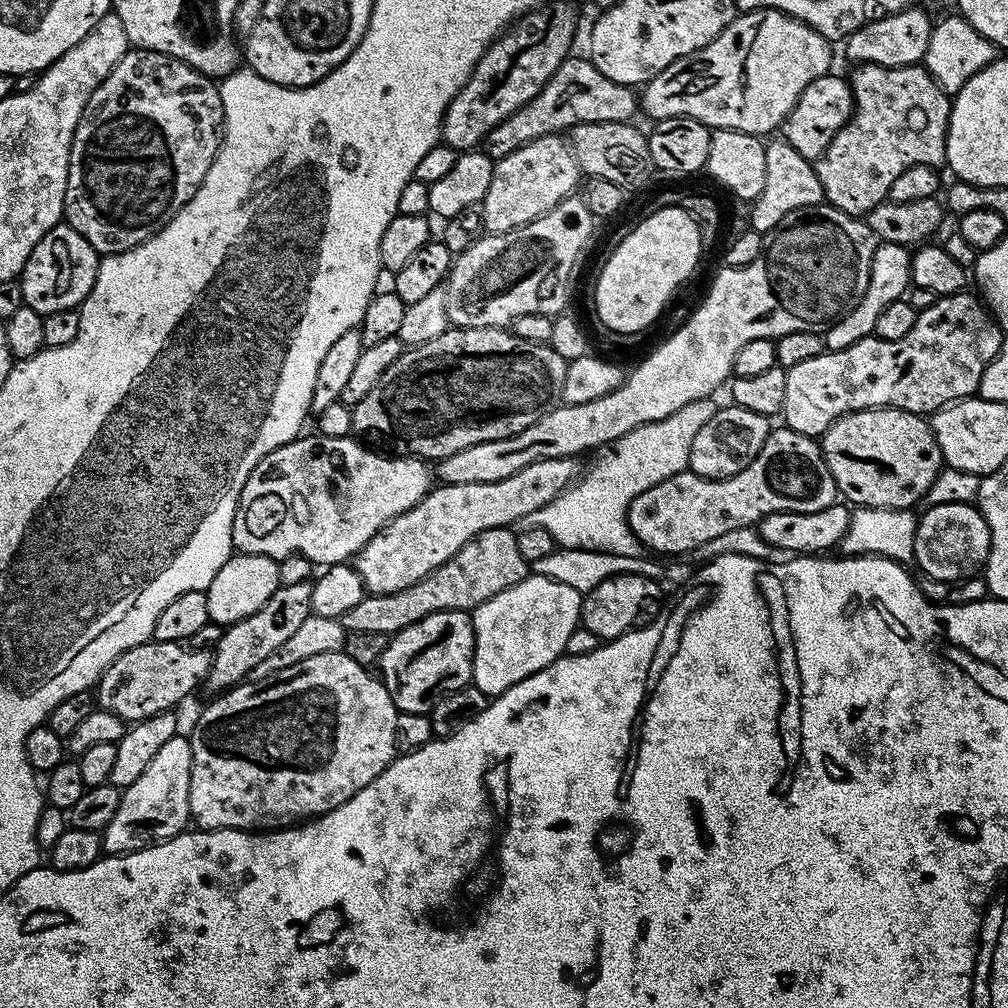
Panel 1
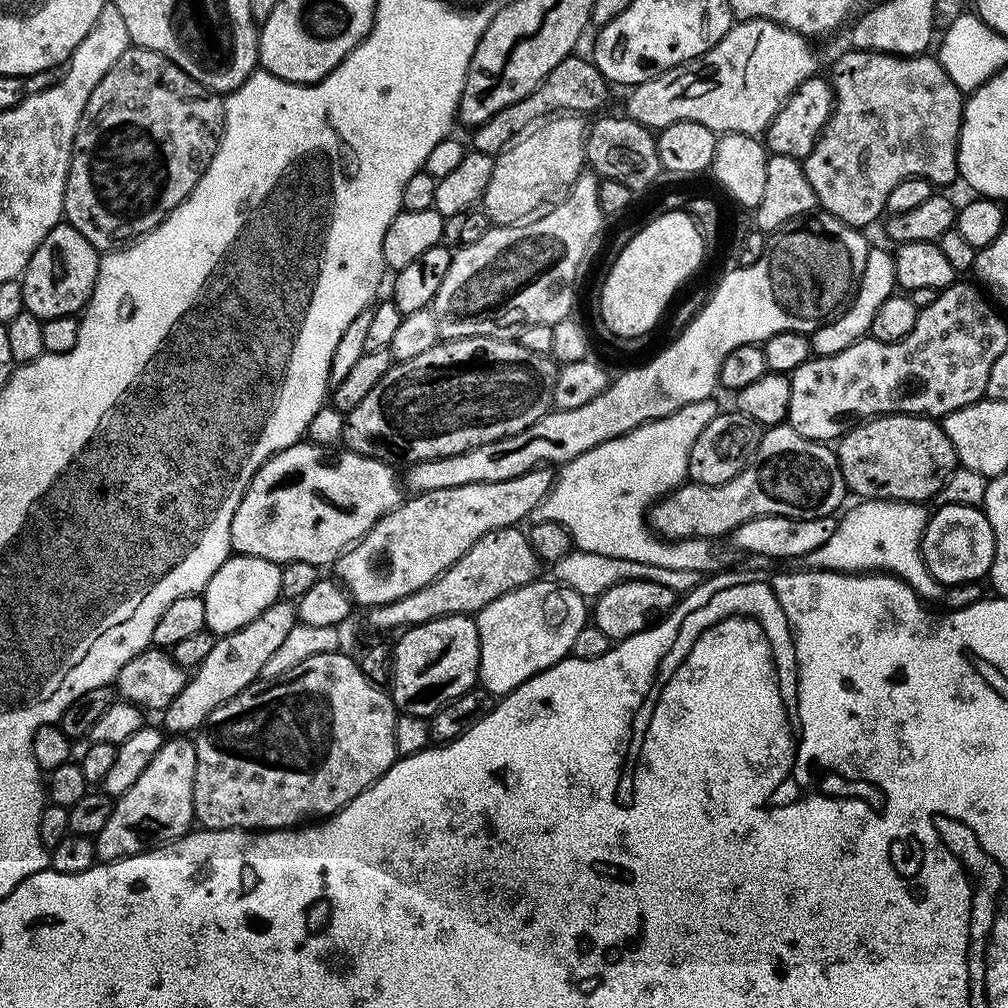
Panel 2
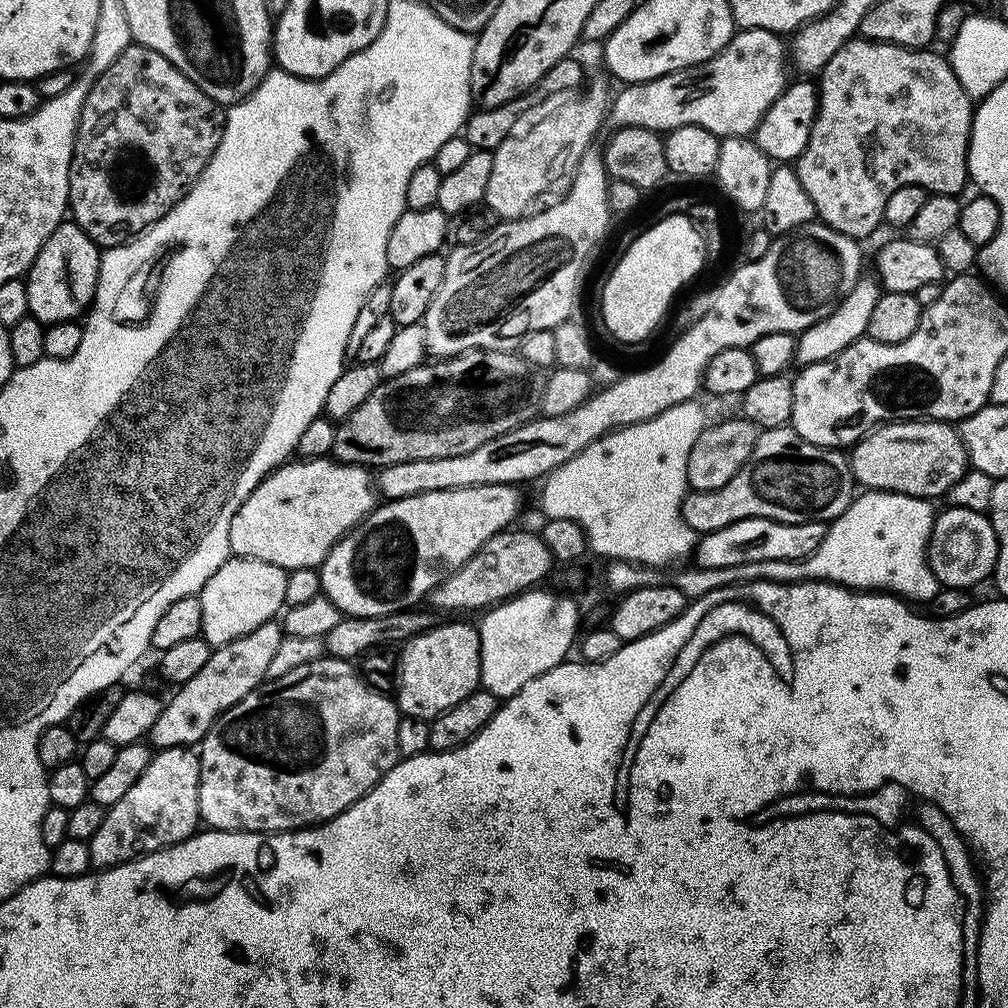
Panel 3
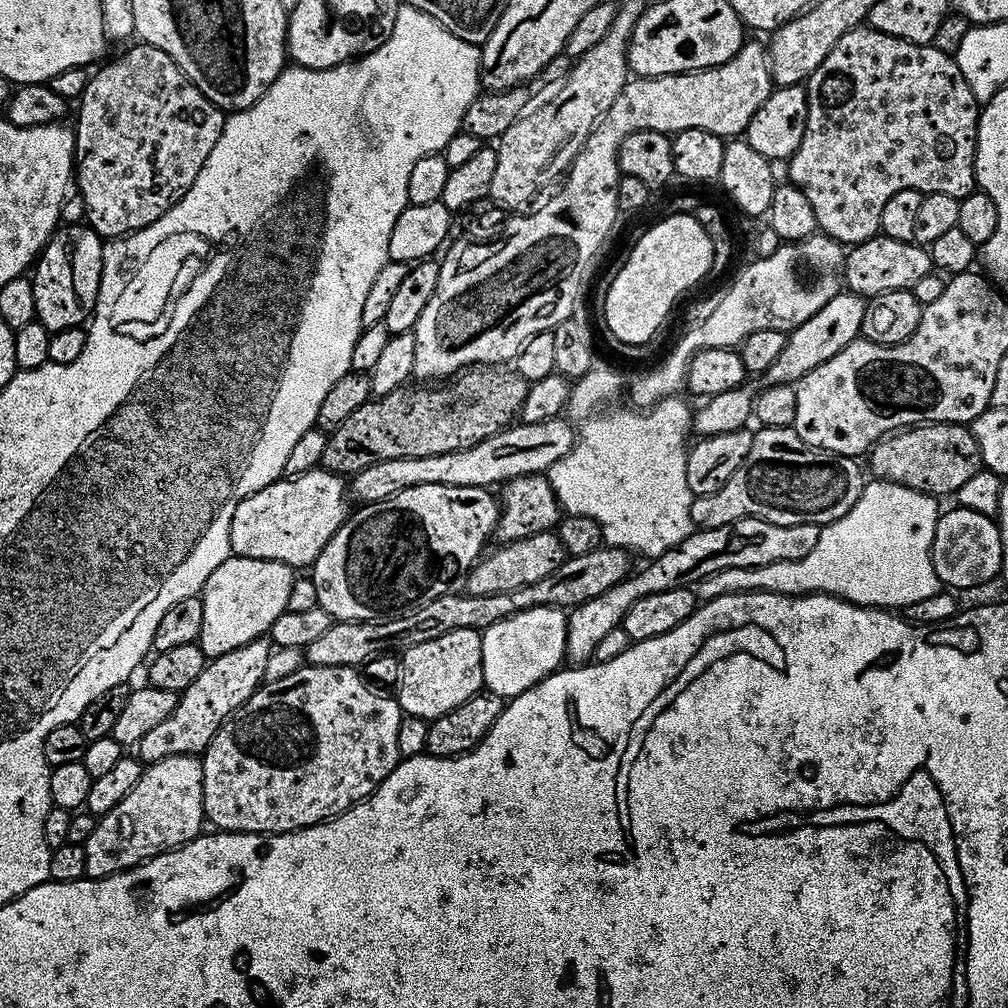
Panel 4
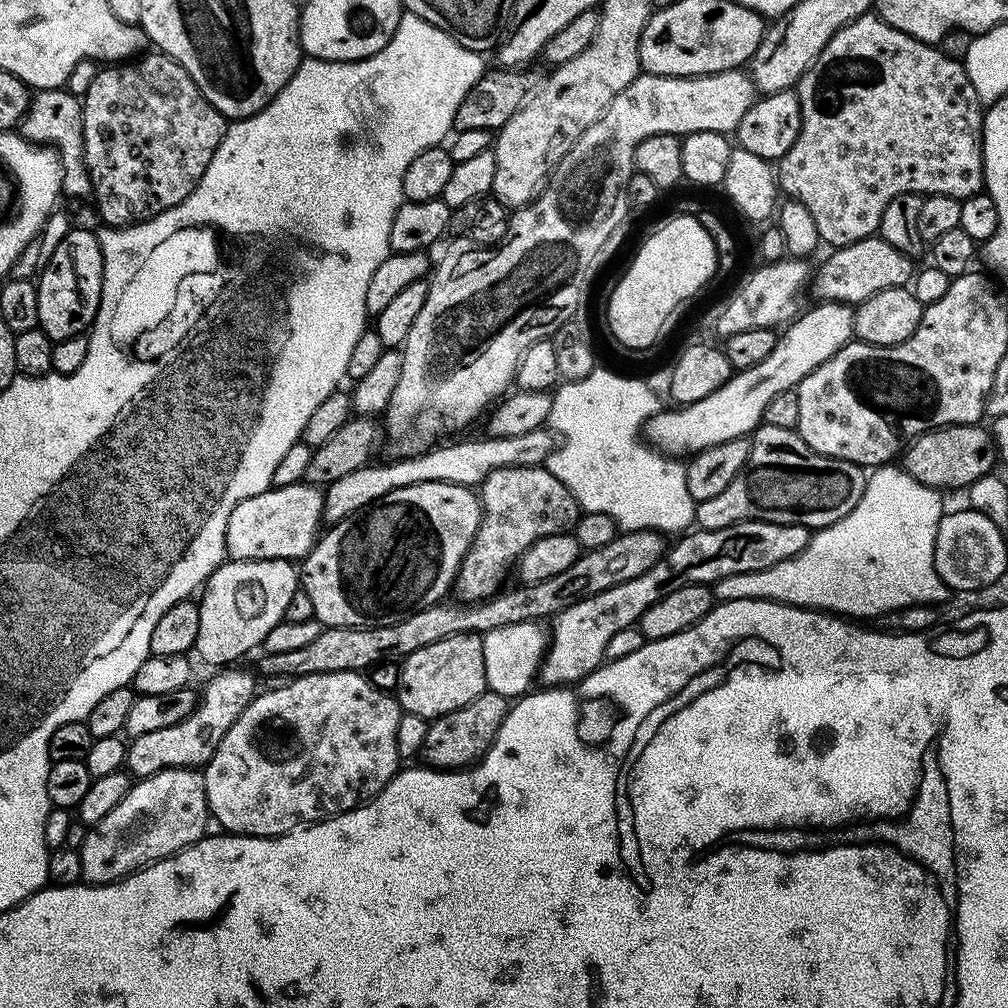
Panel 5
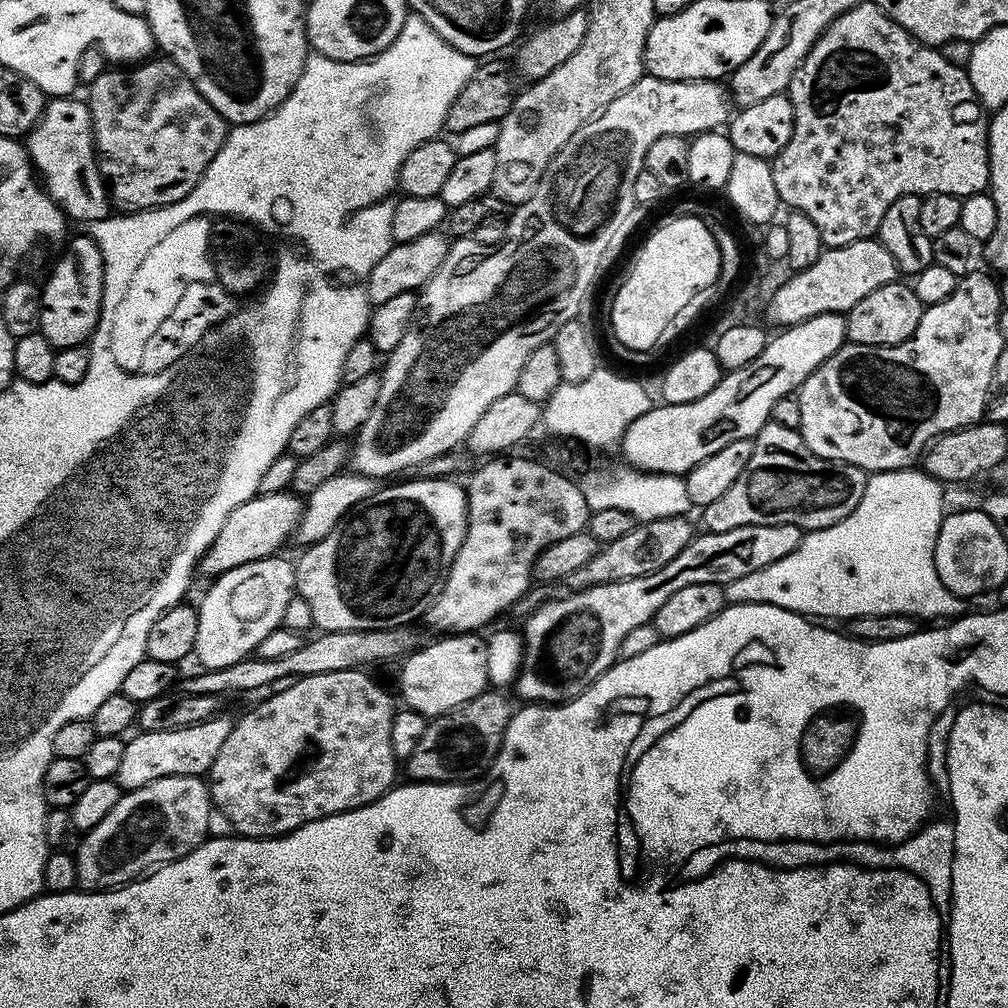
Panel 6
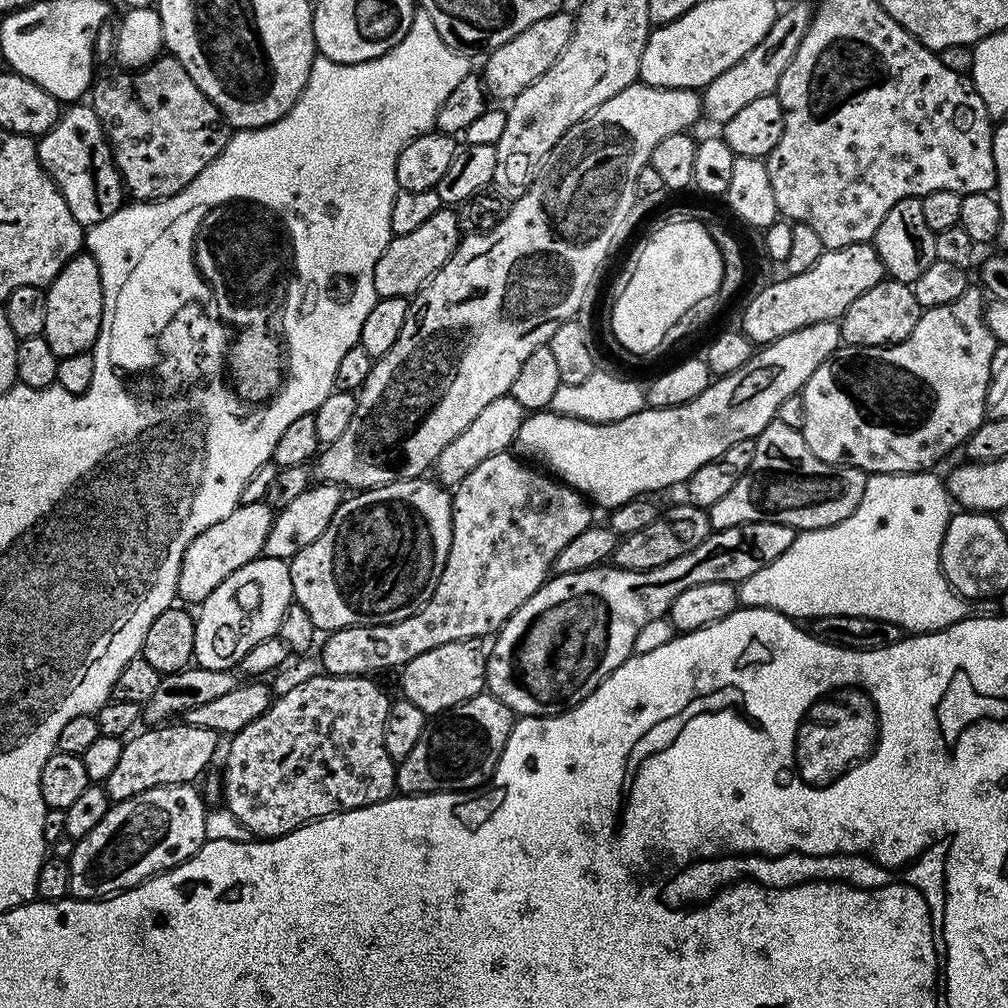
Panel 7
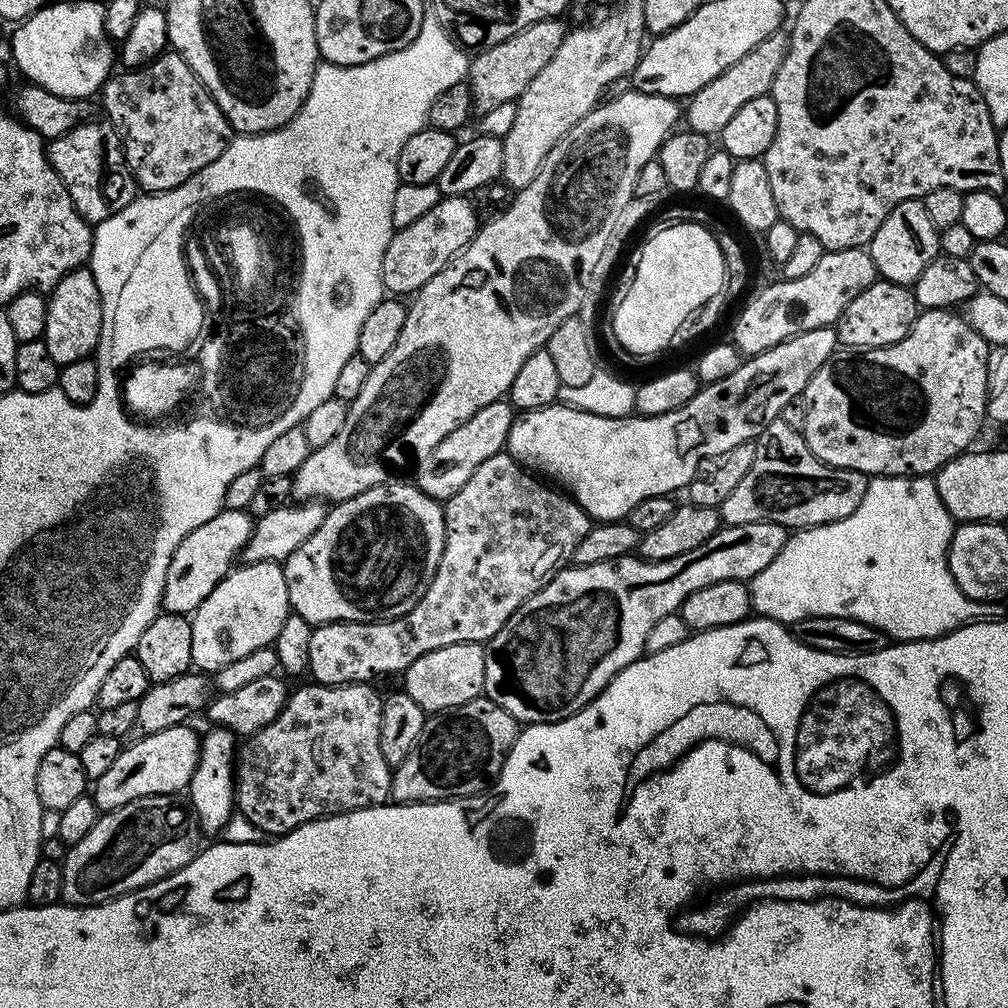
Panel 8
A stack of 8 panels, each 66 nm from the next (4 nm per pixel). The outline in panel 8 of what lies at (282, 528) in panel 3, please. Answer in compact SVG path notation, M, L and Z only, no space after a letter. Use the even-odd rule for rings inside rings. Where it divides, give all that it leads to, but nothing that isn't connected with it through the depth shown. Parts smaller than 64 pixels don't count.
M224 508L218 514L214 514L210 522L202 522L198 530L190 530L190 534L186 534L182 542L178 542L178 550L174 550L174 558L170 558L170 570L166 570L163 611L195 613L196 608L202 606L205 598L232 571L238 557L248 544L253 523L253 517L247 511L239 512Z

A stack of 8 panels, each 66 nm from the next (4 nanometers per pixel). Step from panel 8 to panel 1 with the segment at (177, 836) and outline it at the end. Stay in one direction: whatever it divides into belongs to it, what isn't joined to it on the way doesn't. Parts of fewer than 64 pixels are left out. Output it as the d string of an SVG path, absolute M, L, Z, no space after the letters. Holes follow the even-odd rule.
M187 735L170 738L154 754L150 766L130 786L120 793L118 808L102 831L102 848L108 854L137 852L152 844L160 844L177 836L189 827L190 770L192 769L192 741Z

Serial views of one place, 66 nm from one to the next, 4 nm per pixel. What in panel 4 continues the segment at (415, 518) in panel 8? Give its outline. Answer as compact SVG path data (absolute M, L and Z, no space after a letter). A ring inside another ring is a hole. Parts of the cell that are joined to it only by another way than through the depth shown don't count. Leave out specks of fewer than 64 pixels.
M427 484L426 486L410 486L398 494L394 494L385 500L379 500L373 504L360 504L345 519L343 526L332 535L330 542L318 554L318 558L310 565L310 578L314 582L314 590L318 590L318 606L326 610L332 616L333 621L345 622L344 620L387 620L393 616L411 612L422 607L426 602L443 596L449 591L451 580L456 580L465 575L468 569L480 559L485 551L484 543L495 533L500 518L500 506L495 495L491 496L488 488L478 486L446 486L445 484Z

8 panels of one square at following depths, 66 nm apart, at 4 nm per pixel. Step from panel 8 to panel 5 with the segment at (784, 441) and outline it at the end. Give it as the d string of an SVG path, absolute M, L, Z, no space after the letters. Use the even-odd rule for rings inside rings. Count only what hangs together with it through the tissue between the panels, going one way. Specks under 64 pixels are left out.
M761 423L750 436L752 449L746 466L715 498L706 498L696 505L694 520L703 530L722 530L743 520L765 520L775 524L801 524L809 530L819 530L846 518L864 493L866 472L861 465L851 464L826 454L818 454L800 437L799 431L782 430L782 426Z

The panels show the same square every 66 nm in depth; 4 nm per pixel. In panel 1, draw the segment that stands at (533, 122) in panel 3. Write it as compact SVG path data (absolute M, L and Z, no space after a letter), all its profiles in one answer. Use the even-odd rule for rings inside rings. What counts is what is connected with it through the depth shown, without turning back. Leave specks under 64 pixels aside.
M543 136L495 161L494 178L490 178L490 190L486 190L482 201L485 233L509 232L526 226L577 191L582 173L569 141L560 139L564 138Z

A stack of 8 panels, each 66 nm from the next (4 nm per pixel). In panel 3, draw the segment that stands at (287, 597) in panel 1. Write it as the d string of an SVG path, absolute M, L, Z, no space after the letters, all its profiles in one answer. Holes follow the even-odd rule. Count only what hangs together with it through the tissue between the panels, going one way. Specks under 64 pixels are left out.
M269 622L258 626L258 630L250 630L242 638L234 638L230 642L213 647L210 662L202 666L199 674L194 674L190 682L179 685L172 697L164 700L162 714L149 730L146 740L153 749L192 748L199 745L201 738L208 733L210 726L223 712L230 710L250 690L264 683L270 662L277 653L285 638L283 627L279 623Z

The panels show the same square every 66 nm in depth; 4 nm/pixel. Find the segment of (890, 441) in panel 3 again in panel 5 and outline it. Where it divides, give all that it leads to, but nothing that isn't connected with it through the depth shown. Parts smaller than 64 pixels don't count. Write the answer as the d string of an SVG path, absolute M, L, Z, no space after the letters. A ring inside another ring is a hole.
M979 423L949 424L946 428L934 428L930 432L923 432L903 449L902 467L904 471L910 473L918 482L937 490L945 490L944 488L967 490L971 484L978 482L978 478L989 475L995 469L992 467L998 464L996 442L992 439L992 433L987 427L980 427Z

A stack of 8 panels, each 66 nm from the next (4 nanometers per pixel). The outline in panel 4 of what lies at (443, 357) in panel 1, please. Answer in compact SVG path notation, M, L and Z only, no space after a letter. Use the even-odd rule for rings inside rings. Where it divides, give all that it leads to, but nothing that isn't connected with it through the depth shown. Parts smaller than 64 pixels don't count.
M481 364L457 372L439 386L395 388L390 390L390 394L368 399L358 406L358 410L354 410L354 414L350 414L350 418L346 418L346 422L342 422L342 426L331 432L320 467L326 472L335 472L341 478L351 478L357 472L366 470L366 466L374 466L390 458L426 458L472 448L478 442L504 431L519 417L522 402L526 402L528 386L529 381L523 380L511 367Z

